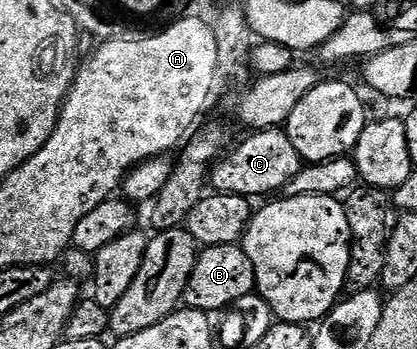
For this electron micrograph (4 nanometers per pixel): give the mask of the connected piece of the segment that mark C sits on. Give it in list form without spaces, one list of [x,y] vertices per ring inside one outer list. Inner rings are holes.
[[[286,129],[257,130],[246,136],[248,138],[235,151],[232,149],[215,163],[209,175],[210,189],[221,194],[240,194],[248,200],[256,200],[262,194],[278,195],[283,186],[289,184],[289,180],[293,180],[293,176],[303,169],[304,159],[290,143]]]

